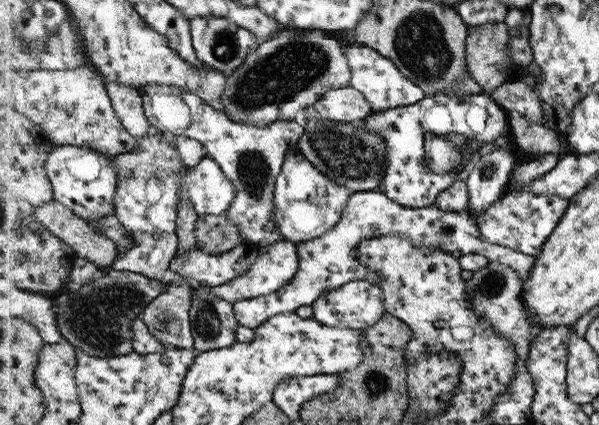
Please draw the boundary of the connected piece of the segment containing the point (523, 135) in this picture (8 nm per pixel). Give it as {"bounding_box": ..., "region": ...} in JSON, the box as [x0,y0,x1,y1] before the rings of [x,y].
{"bounding_box":[507,110,563,156],"region":[[[512,110],[507,112],[509,129],[516,144],[522,152],[540,156],[545,154],[563,154],[560,151],[560,142],[558,142],[558,133],[545,128],[540,123],[534,123],[523,117],[518,112]]]}

